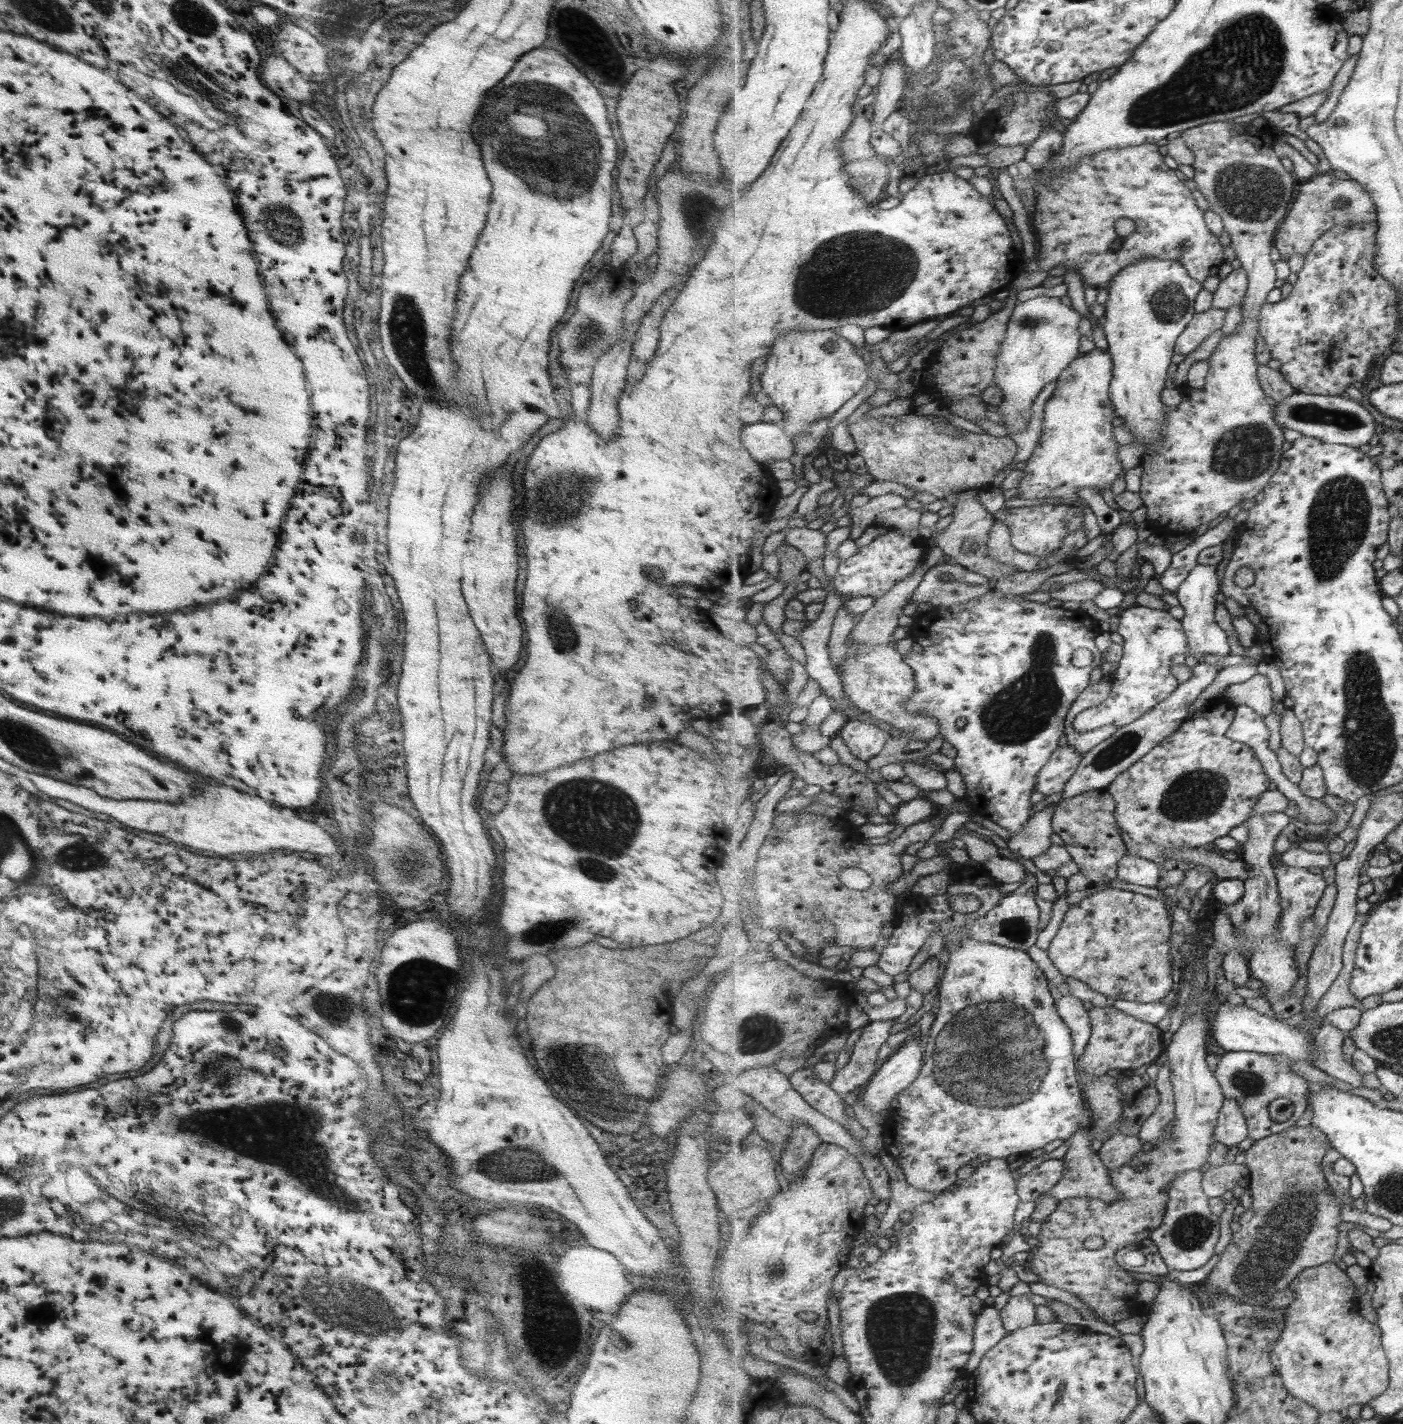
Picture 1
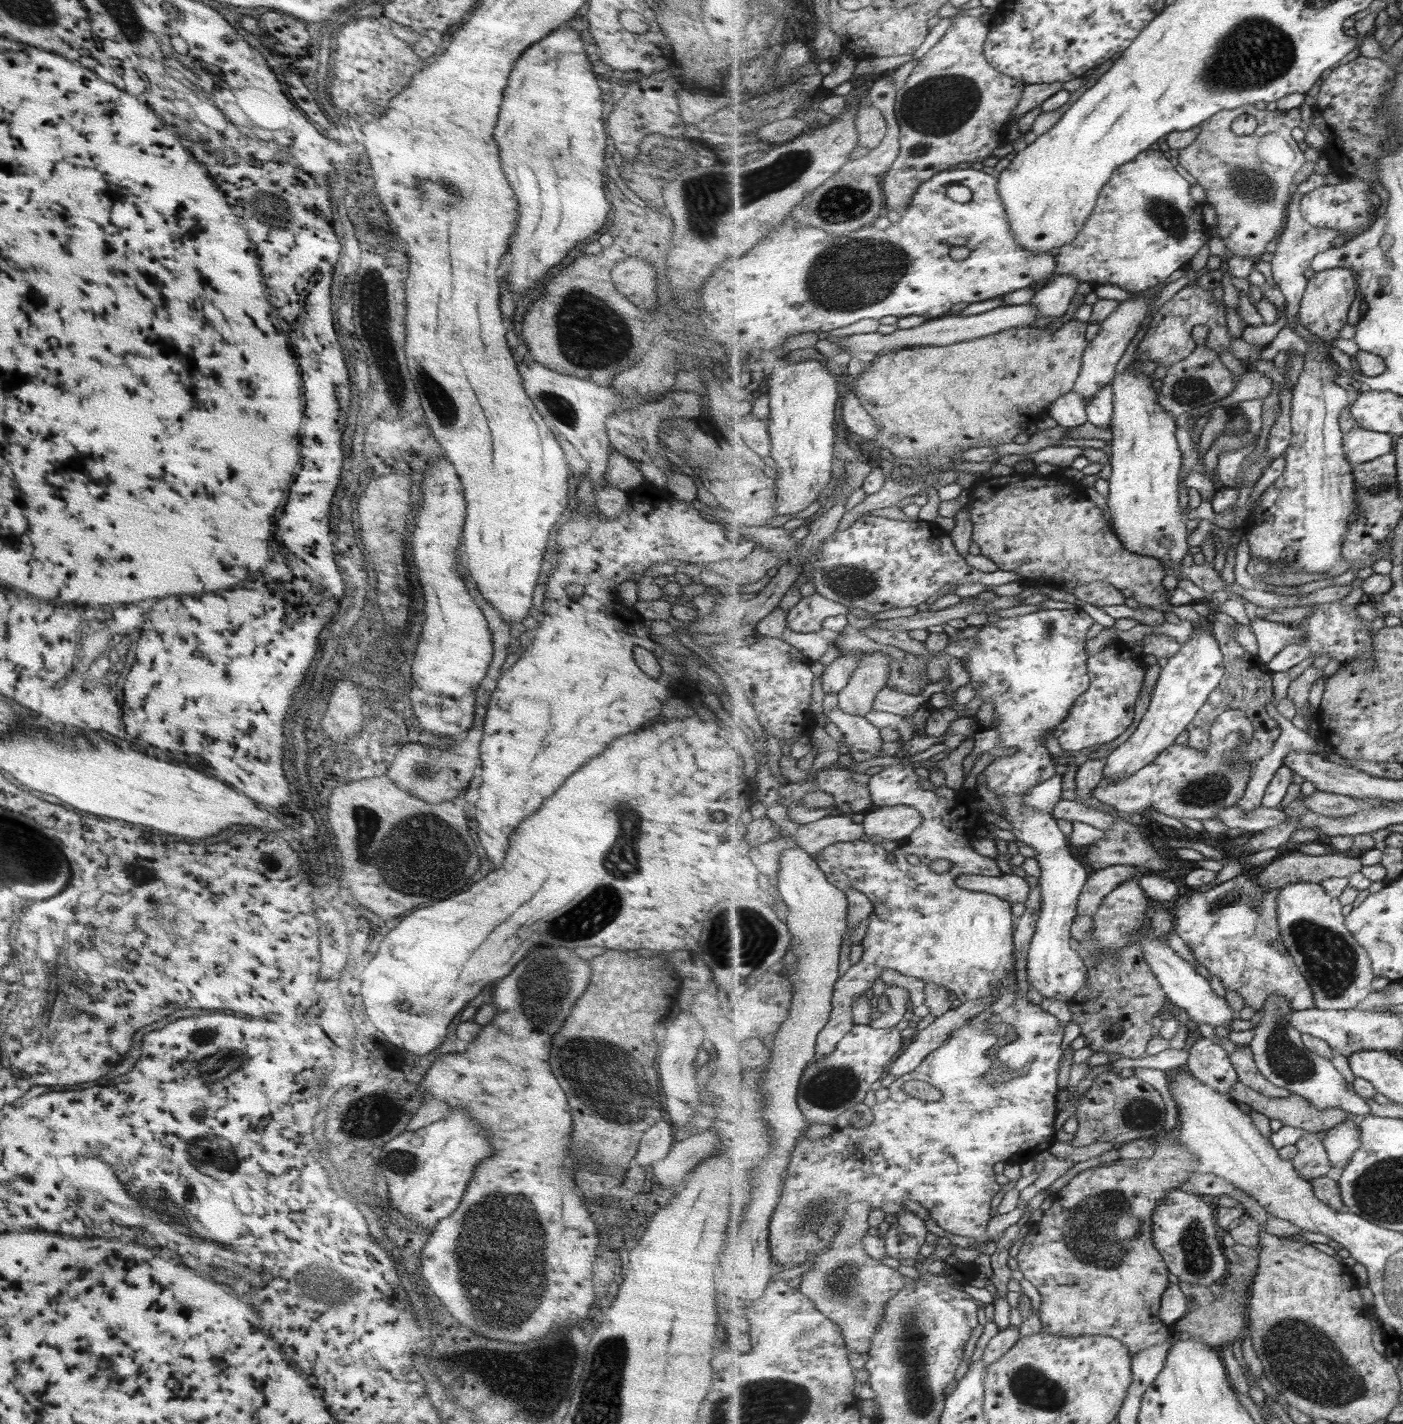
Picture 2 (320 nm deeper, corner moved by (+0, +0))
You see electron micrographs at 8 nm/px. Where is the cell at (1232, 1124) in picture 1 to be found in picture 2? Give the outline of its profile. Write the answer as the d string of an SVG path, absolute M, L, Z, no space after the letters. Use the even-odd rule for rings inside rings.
M1201 1038L1193 1043L1188 1052L1190 1056L1185 1068L1202 1080L1203 1084L1215 1088L1215 1092L1219 1090L1219 1094L1231 1096L1231 1090L1241 1080L1227 1050L1211 1038Z

